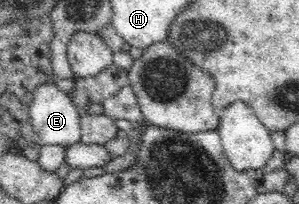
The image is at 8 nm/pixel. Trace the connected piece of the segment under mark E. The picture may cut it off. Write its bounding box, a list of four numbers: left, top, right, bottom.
[27,78,82,147]

